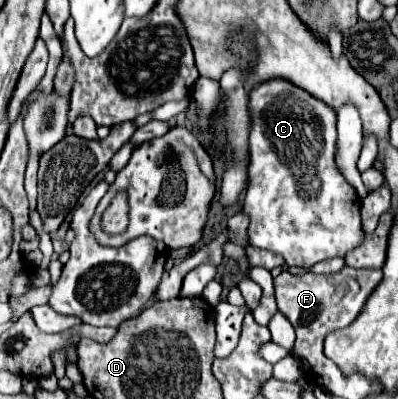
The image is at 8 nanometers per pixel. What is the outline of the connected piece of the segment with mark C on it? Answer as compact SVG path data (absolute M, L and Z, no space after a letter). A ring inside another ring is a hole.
M272 78L272 80L258 84L256 88L252 88L250 112L254 112L254 132L250 132L250 184L248 184L244 206L242 206L242 214L246 214L250 218L250 226L248 226L250 244L256 248L264 248L264 250L270 250L274 254L280 254L290 268L296 268L296 266L298 268L312 268L320 260L334 258L334 256L344 258L350 250L358 248L364 240L364 230L360 224L360 198L358 198L356 190L340 174L338 164L336 164L336 140L338 140L336 112L326 102L322 104L322 100L314 98L312 94L308 94L306 90L298 88L296 84L292 84L290 80L284 80L284 78Z

